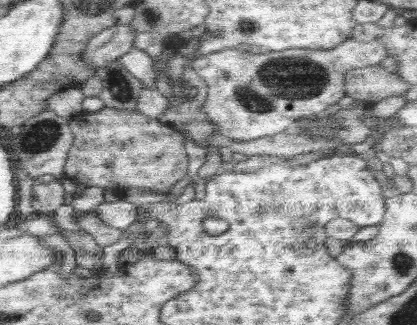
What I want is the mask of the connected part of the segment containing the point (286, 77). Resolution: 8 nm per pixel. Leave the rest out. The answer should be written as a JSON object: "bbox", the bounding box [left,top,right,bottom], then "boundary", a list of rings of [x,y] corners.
{"bbox":[192,38,387,142],"boundary":[[[347,38],[332,49],[292,48],[284,51],[245,51],[239,48],[224,49],[192,60],[192,69],[204,79],[208,95],[202,110],[216,126],[213,134],[223,135],[234,142],[246,142],[289,131],[298,118],[325,115],[328,119],[341,110],[337,101],[344,97],[344,75],[351,69],[379,65],[387,57],[380,40],[366,43]]]}

